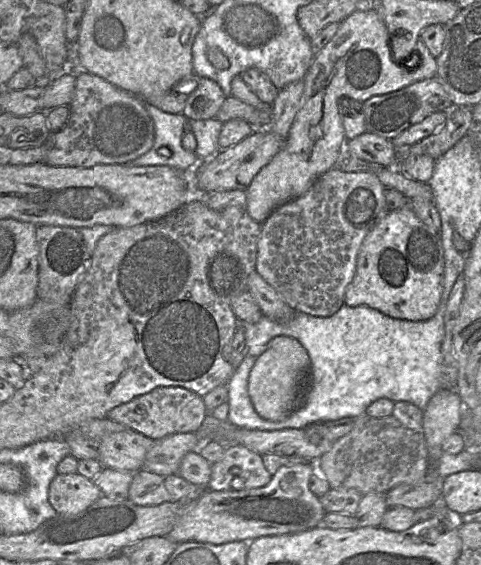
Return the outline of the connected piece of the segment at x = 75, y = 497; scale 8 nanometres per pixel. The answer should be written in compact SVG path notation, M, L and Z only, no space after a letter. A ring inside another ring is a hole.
M78 472L57 474L50 483L48 492L49 503L60 515L77 514L100 496L95 481Z

